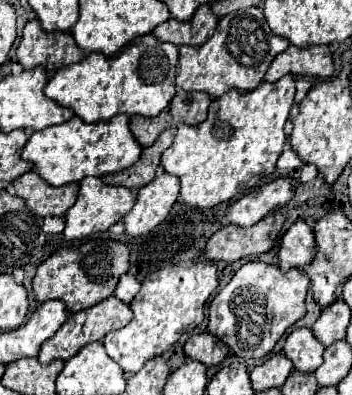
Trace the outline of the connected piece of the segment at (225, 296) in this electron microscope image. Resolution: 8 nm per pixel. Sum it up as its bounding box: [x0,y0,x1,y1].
[208,261,308,359]

